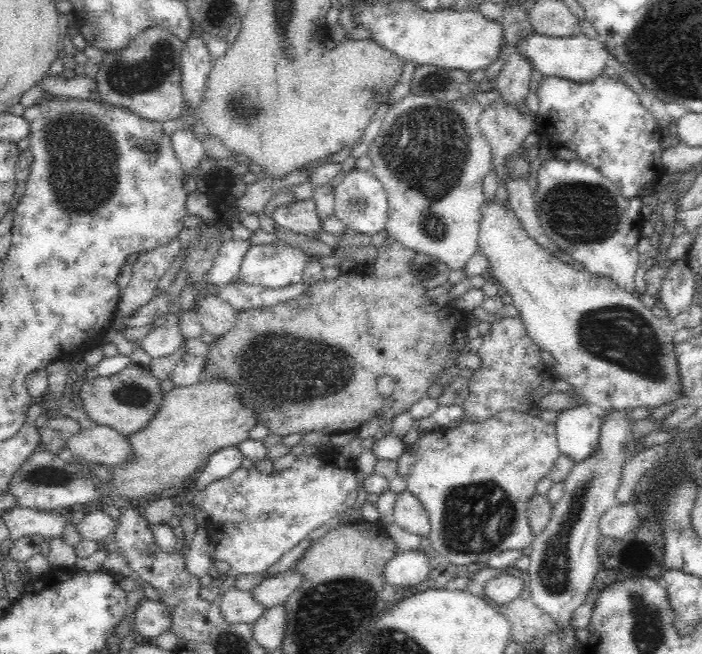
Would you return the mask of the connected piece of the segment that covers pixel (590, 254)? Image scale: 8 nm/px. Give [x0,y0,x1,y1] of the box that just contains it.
[533,158,643,293]

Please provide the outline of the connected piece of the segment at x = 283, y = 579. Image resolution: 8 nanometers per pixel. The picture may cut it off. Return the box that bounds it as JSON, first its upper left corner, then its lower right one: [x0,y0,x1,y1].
[248,568,302,609]

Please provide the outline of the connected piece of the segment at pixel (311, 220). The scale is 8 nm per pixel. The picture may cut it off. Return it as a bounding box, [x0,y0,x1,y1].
[270,198,323,234]

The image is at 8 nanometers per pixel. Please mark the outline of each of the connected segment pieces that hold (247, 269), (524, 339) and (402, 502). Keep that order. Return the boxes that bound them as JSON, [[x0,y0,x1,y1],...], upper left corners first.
[[234,244,308,290],[461,315,556,422],[390,490,430,536]]

